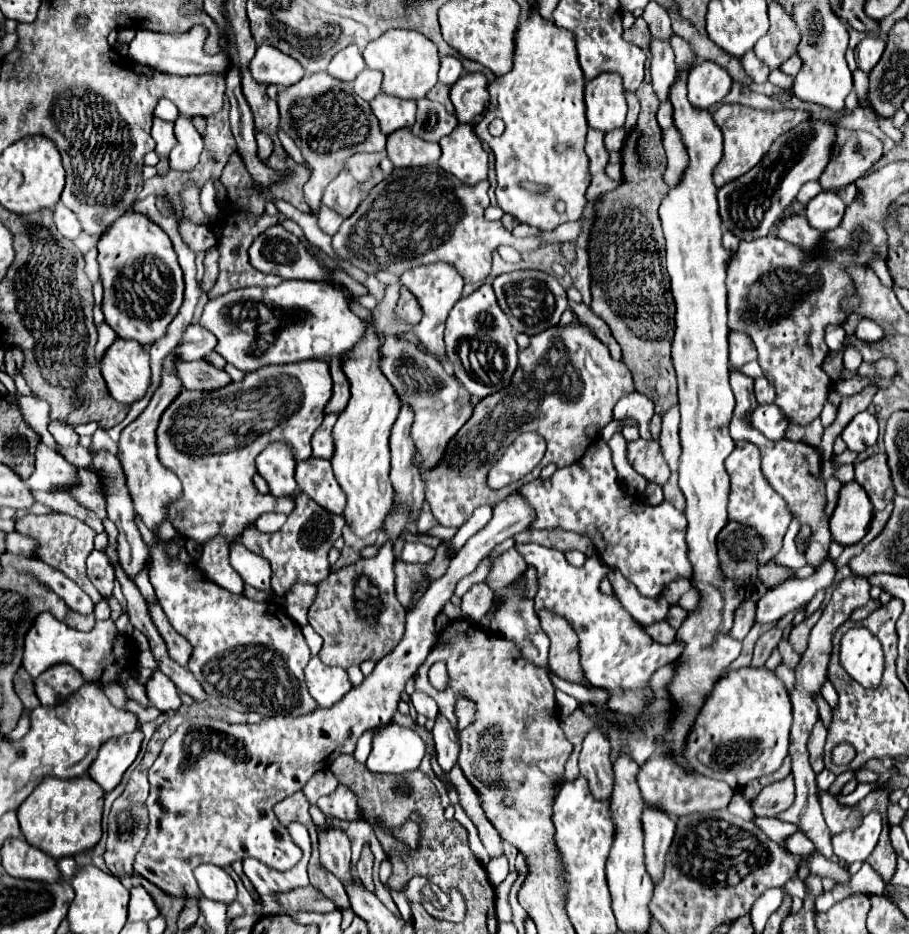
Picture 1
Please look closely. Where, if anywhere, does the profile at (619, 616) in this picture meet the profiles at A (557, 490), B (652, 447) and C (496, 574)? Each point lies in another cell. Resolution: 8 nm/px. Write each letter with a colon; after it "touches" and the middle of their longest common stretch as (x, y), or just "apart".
A: touches (603, 561)
B: apart
C: touches (521, 557)

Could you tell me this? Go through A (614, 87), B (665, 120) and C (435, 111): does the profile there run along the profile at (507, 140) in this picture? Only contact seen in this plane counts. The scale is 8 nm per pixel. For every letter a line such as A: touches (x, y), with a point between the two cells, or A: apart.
A: touches (585, 106)
B: apart
C: apart

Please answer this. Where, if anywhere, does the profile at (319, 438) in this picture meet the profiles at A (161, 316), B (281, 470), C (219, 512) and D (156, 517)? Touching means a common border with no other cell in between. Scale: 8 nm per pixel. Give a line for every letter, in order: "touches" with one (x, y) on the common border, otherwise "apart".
A: apart
B: apart
C: touches (313, 433)
D: apart

